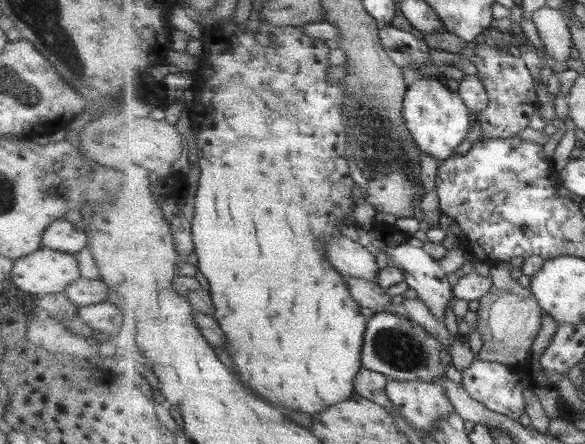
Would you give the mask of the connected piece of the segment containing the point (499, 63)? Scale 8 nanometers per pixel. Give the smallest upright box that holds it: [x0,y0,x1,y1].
[473,42,539,138]

